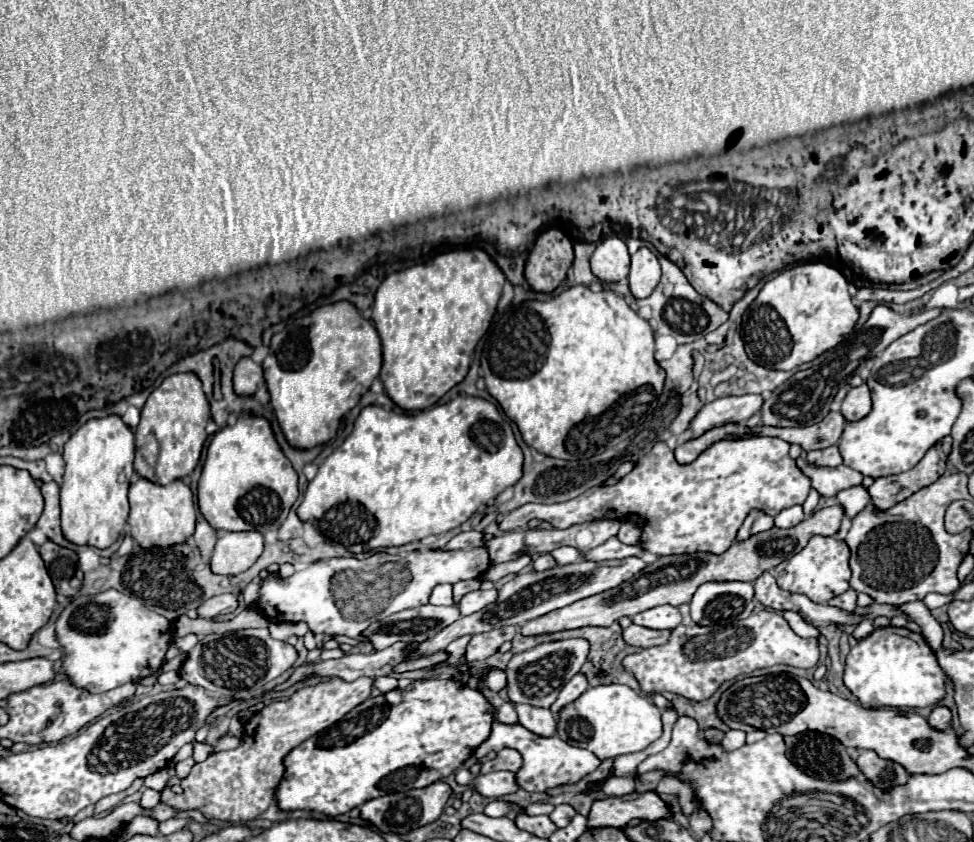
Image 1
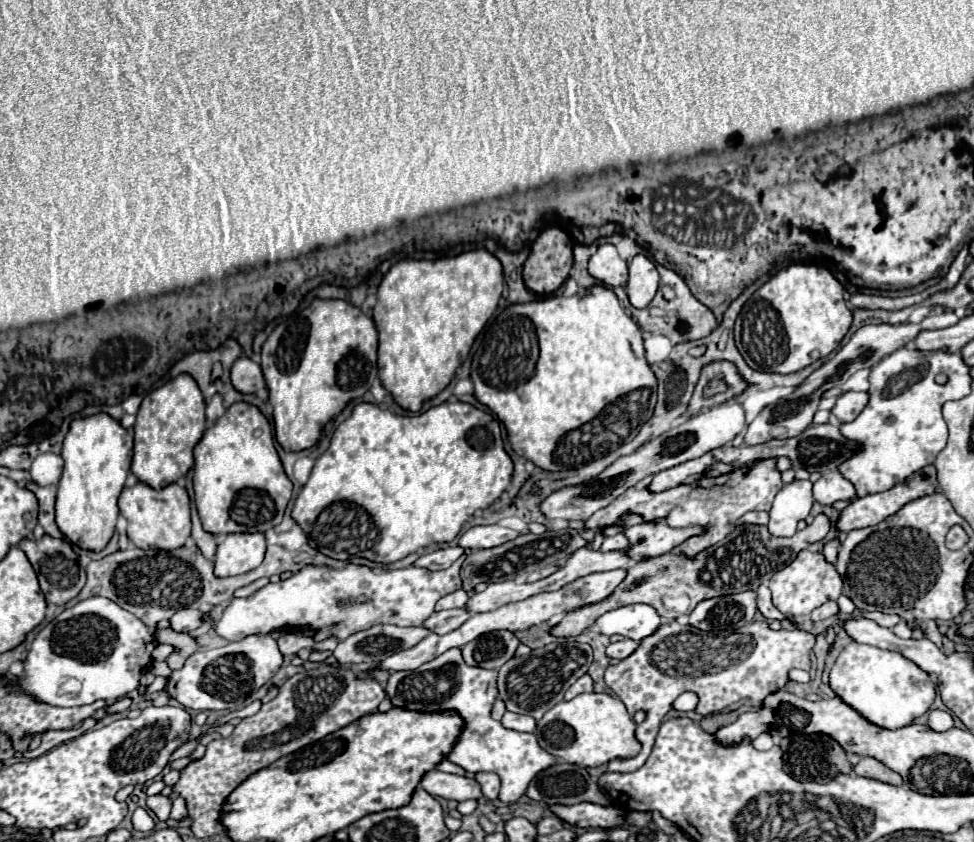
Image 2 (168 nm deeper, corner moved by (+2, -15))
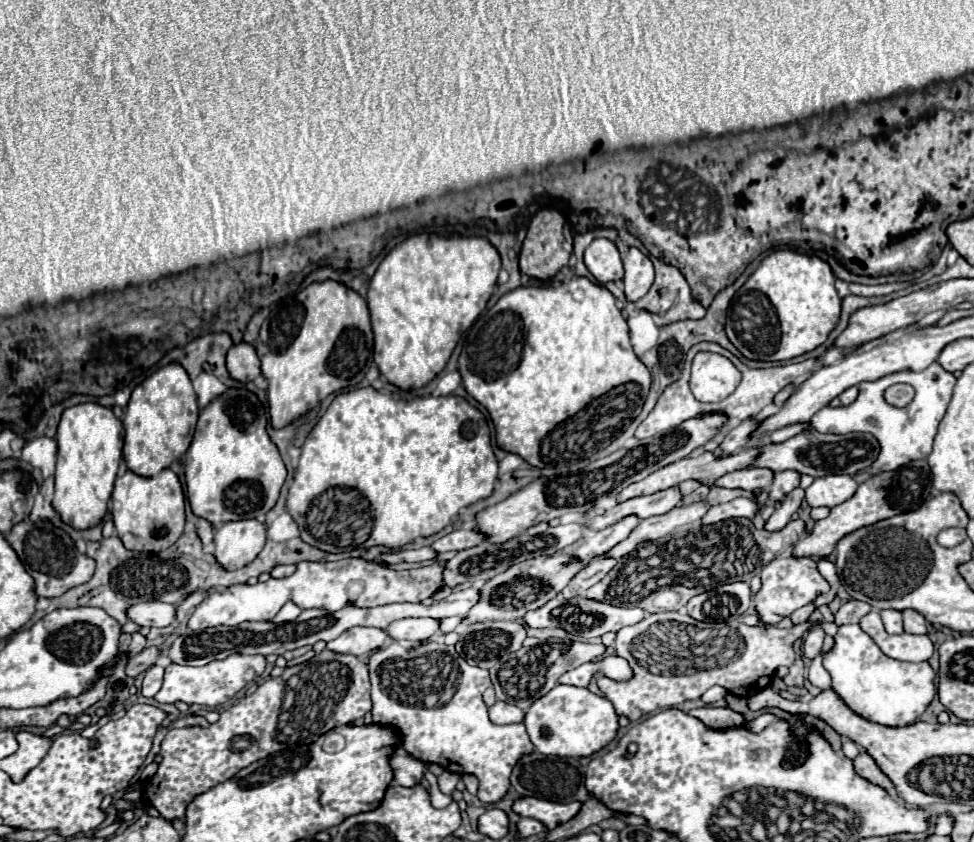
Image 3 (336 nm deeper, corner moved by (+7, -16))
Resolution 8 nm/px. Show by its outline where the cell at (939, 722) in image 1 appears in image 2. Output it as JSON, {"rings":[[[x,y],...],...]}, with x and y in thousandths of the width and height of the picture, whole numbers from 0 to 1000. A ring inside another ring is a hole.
{"rings":[[[956,844],[954,847],[954,863],[958,868],[974,868],[978,863],[978,852],[972,844]]]}

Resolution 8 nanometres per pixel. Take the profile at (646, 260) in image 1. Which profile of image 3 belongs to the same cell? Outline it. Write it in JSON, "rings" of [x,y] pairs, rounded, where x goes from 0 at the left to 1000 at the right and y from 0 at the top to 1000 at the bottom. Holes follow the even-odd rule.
{"rings":[[[647,295],[641,306],[641,347],[645,359],[657,356],[671,337],[671,318],[665,304],[655,295]]]}

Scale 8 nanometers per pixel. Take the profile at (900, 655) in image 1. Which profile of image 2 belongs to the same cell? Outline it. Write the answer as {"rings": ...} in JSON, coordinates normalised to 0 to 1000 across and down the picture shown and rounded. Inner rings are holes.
{"rings":[[[874,761],[853,792],[853,818],[890,856],[909,866],[923,866],[937,859],[954,844],[960,830],[960,814],[954,799],[919,773],[890,768],[880,761]]]}

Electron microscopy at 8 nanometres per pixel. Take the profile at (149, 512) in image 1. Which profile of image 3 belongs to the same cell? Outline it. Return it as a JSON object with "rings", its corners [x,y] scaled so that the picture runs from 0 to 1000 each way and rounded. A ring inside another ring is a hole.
{"rings":[[[166,558],[158,568],[129,561],[119,568],[115,584],[115,618],[121,639],[131,653],[166,656],[175,651],[189,629],[189,584],[177,558]]]}

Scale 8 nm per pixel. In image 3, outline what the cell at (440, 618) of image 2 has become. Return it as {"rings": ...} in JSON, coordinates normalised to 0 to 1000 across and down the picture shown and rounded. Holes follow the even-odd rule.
{"rings":[[[413,734],[402,739],[396,751],[405,760],[439,760],[452,748],[452,736],[448,734]]]}

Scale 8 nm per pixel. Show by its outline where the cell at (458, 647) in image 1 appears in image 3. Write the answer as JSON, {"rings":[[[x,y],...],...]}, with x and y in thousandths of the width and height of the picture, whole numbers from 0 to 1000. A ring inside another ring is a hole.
{"rings":[[[441,758],[439,762],[423,772],[402,760],[392,772],[380,779],[378,796],[380,796],[380,812],[382,812],[382,853],[384,857],[407,862],[413,869],[413,888],[417,893],[421,893],[425,900],[433,905],[452,907],[460,917],[487,919],[493,926],[491,948],[499,955],[513,952],[520,945],[520,941],[524,938],[524,917],[528,914],[528,907],[532,907],[536,898],[546,893],[546,881],[540,872],[538,860],[509,862],[503,857],[501,841],[495,834],[495,824],[503,815],[501,796],[483,791],[466,772],[466,767],[458,767],[450,758]],[[435,796],[441,796],[439,803],[446,810],[439,824],[435,824]]]}

